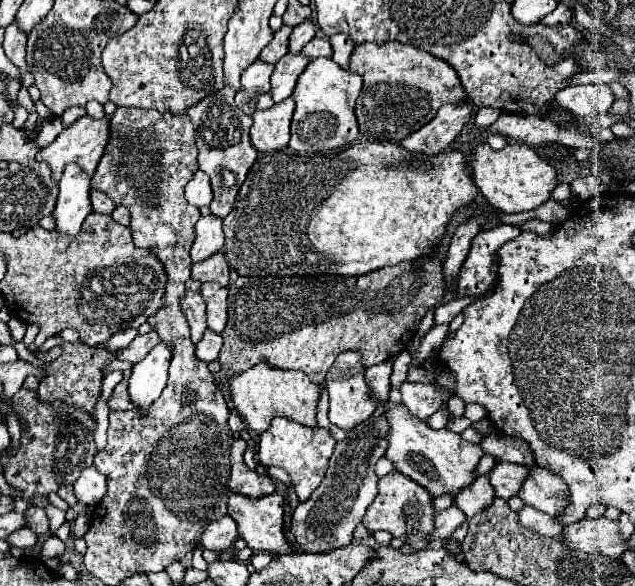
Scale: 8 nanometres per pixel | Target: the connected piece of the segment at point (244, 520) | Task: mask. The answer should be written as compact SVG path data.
M229 490L229 506L227 514L237 522L239 536L247 542L251 550L257 552L271 552L271 554L287 554L293 552L283 536L283 498L279 494L273 496L259 496L251 500L249 496L239 496L237 492Z

